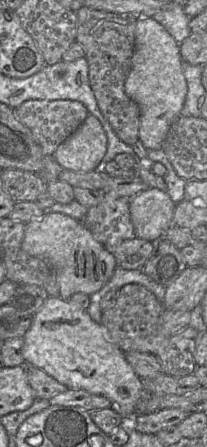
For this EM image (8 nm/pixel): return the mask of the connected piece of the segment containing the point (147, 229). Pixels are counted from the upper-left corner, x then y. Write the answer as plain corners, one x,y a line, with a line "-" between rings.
148,188
129,201
131,222
137,238
154,241
173,226
175,203
167,193

